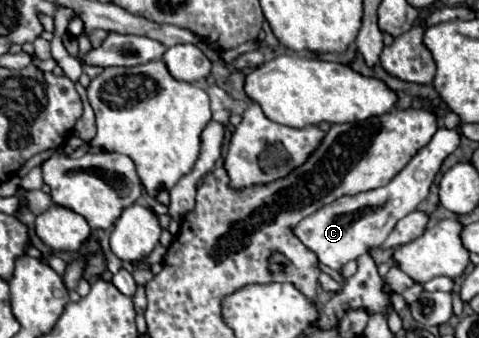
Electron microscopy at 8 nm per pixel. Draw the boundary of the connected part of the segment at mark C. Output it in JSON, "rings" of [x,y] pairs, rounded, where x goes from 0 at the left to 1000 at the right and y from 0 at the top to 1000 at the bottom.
{"rings":[[[916,376],[900,417],[871,447],[871,459],[800,553],[762,565],[733,583],[712,583],[678,612],[670,612],[662,630],[637,642],[612,683],[633,713],[637,731],[662,749],[666,778],[683,784],[691,796],[712,796],[724,772],[745,766],[754,749],[795,725],[825,660],[871,618],[871,607],[896,577],[896,553],[929,476],[933,459],[942,459],[958,435],[962,399],[954,382],[929,382]]]}

